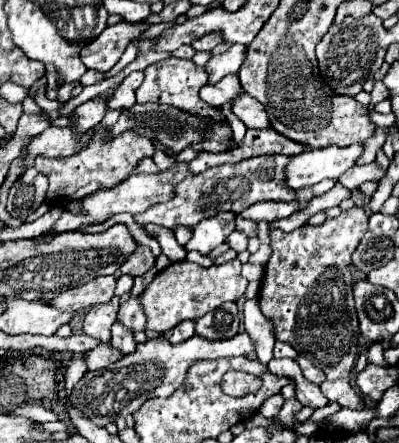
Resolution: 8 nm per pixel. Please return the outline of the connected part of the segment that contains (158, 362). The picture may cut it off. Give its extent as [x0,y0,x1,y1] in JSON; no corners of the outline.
[66,331,254,427]

